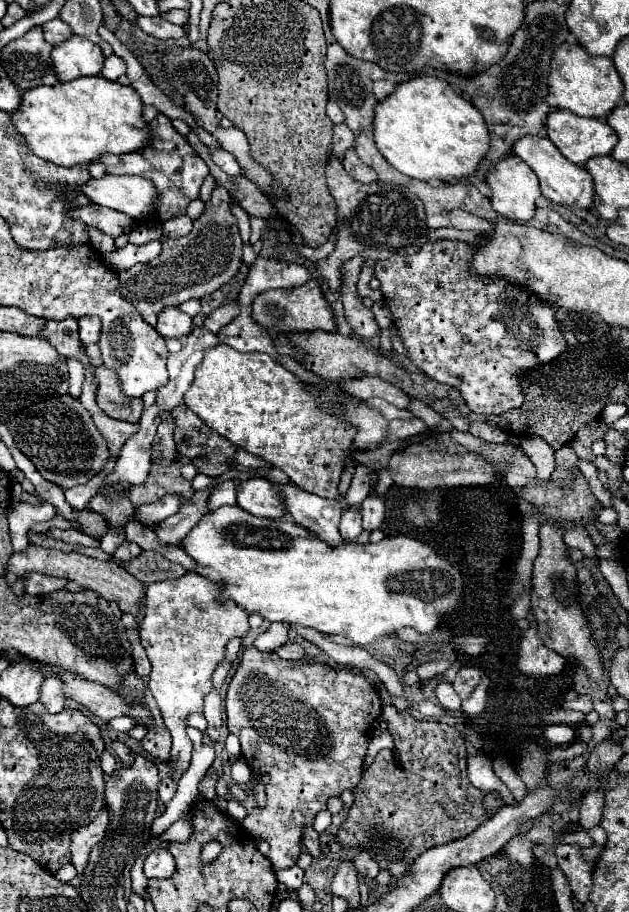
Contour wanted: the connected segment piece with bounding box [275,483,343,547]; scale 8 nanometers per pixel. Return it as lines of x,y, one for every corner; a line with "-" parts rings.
275,483
275,487
285,495
285,507
301,527
309,529
331,547
343,543
337,529
341,519
341,501
323,499
293,485

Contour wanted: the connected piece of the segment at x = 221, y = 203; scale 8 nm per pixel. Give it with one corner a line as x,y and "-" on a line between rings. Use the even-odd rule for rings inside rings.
217,185
213,189
213,197
205,205
203,215
193,221
193,231
179,239
165,237
165,249
151,263
151,279
143,279
147,277
147,265
139,265
141,273
137,271
139,267
133,267
123,275
123,279
119,279
123,297
139,309
149,325
155,325
157,313
165,307
177,307
187,299
201,299
217,291
221,285
229,283
241,267
241,249
243,243
239,237
237,219
231,213
231,195
227,193
227,189

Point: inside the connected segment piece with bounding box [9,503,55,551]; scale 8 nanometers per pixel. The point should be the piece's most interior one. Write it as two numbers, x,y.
21,517

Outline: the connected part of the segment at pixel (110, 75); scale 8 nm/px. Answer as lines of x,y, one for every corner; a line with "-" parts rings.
117,55
107,57
101,75
103,75
105,79
109,79
109,81
117,81
121,75
125,75
125,63
123,63
123,59
119,59

